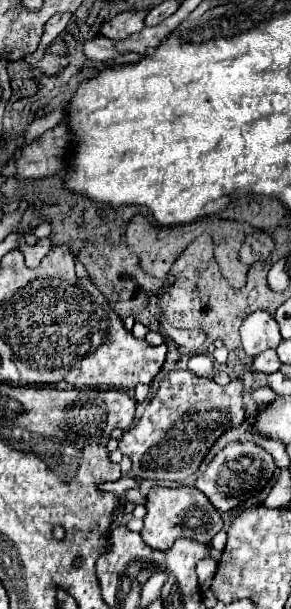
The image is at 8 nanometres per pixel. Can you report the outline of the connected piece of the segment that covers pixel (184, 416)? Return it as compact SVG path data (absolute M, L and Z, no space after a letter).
M176 370L176 372L170 372L160 382L156 396L146 406L142 418L138 420L138 426L122 434L122 438L118 440L118 450L132 460L132 472L136 476L180 482L198 470L202 458L206 456L214 440L228 426L238 426L240 422L244 422L244 408L242 408L242 382L238 378L234 378L226 386L218 386L212 378L196 376L190 370L184 370L184 372Z

